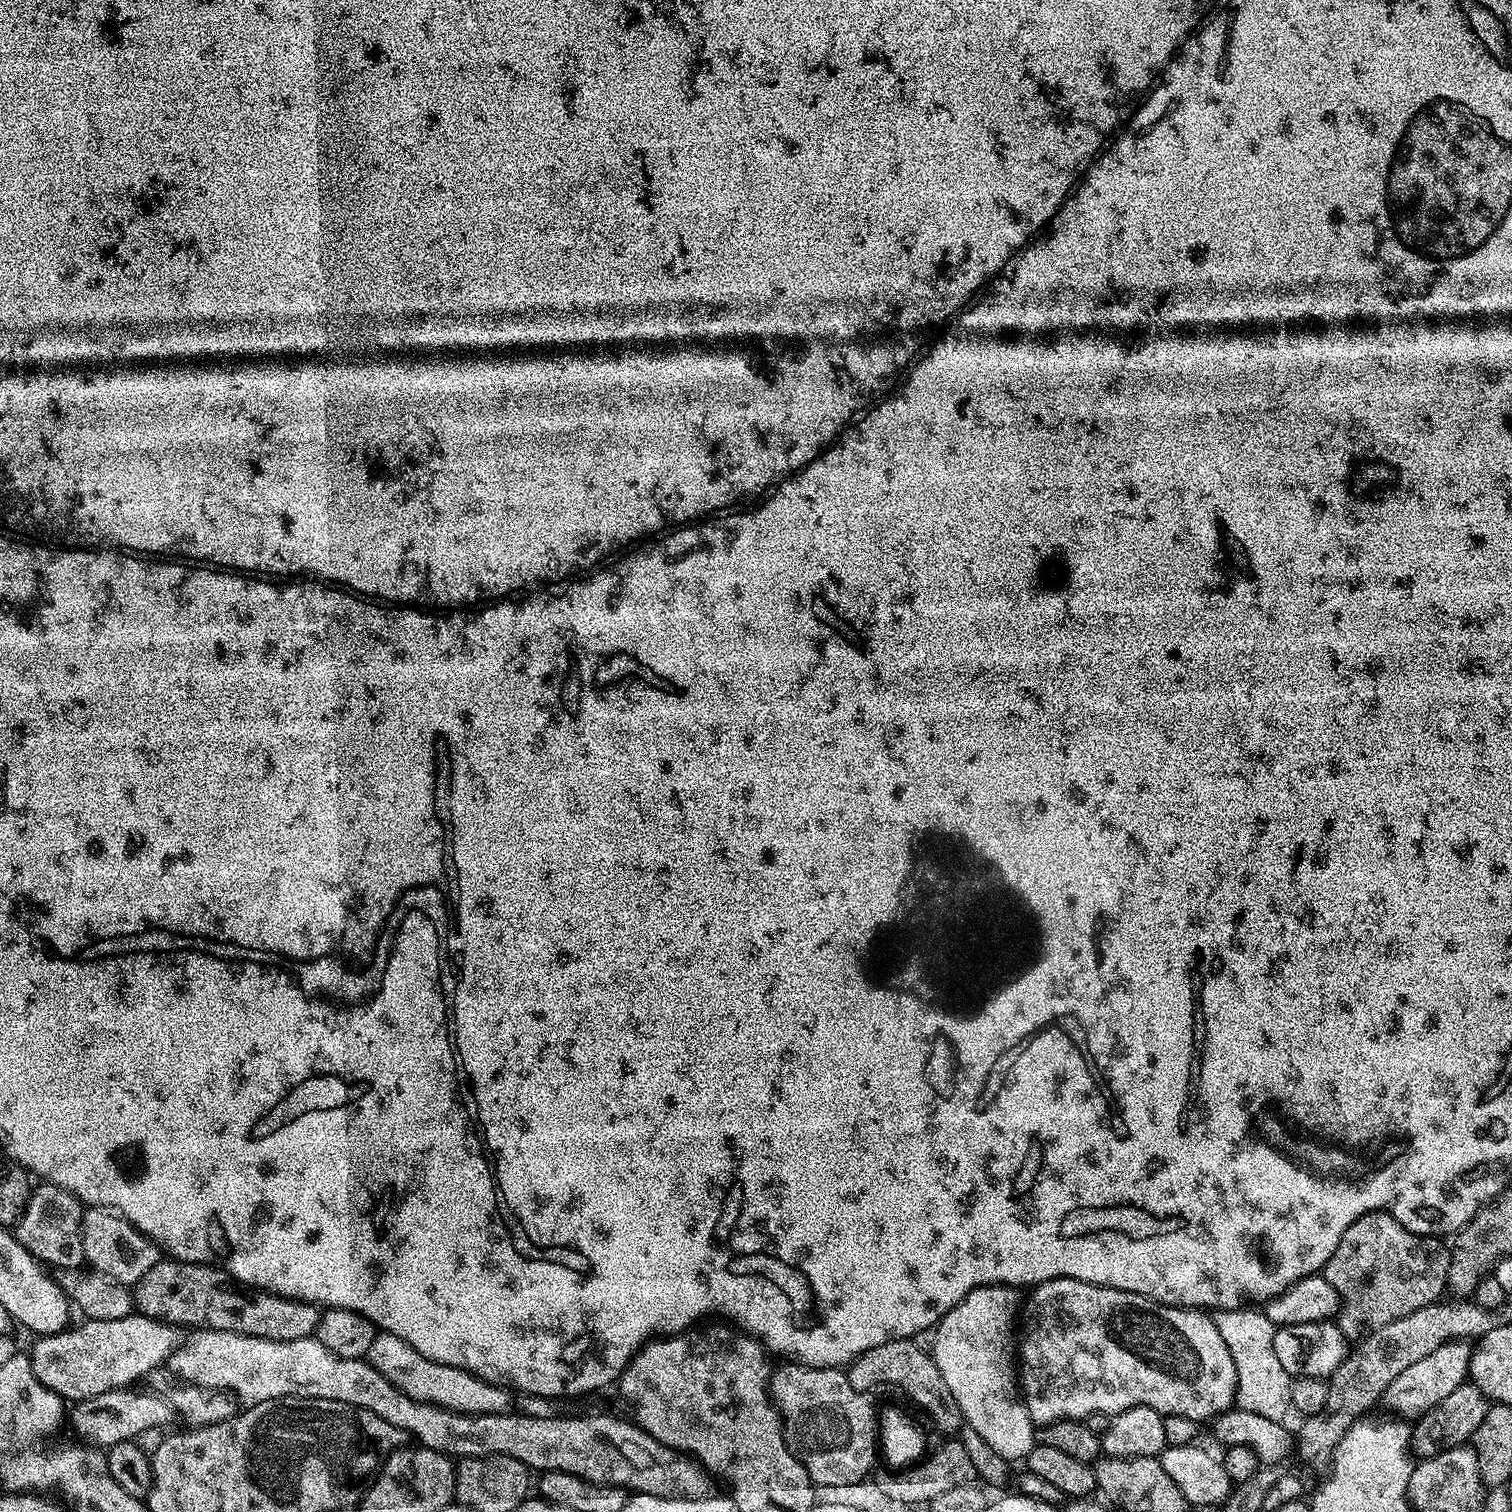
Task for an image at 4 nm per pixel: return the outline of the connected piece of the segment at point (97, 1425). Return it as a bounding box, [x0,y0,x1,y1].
[70,1388,174,1450]

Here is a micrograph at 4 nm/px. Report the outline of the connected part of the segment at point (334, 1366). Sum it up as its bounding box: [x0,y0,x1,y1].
[170,1330,714,1500]

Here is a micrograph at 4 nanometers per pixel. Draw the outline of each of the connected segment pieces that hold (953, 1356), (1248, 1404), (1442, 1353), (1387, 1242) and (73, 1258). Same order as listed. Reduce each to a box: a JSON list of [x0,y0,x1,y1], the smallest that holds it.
[[930,1284,1036,1462],[1214,1306,1293,1421],[1382,1340,1473,1418],[1322,1212,1450,1338],[14,1182,85,1269]]

